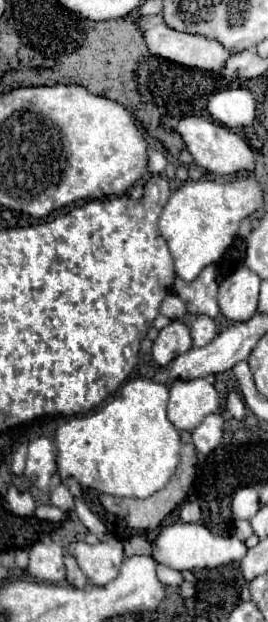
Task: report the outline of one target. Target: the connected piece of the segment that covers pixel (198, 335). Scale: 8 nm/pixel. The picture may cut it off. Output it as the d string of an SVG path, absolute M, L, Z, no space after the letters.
M199 315L193 325L191 325L191 339L193 339L193 347L205 347L207 343L211 343L217 335L217 327L213 323L211 317L203 317Z

